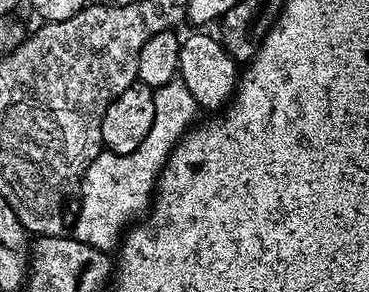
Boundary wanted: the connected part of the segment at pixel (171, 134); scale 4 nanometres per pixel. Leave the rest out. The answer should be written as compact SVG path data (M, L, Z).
M178 76L167 84L154 87L154 91L153 128L149 128L145 140L128 154L101 152L83 174L78 195L79 215L73 218L73 237L79 242L104 252L111 252L114 246L116 249L120 245L129 224L150 207L167 157L191 129L196 121L195 113L200 113L201 107L193 100L193 92L185 88L183 79Z

